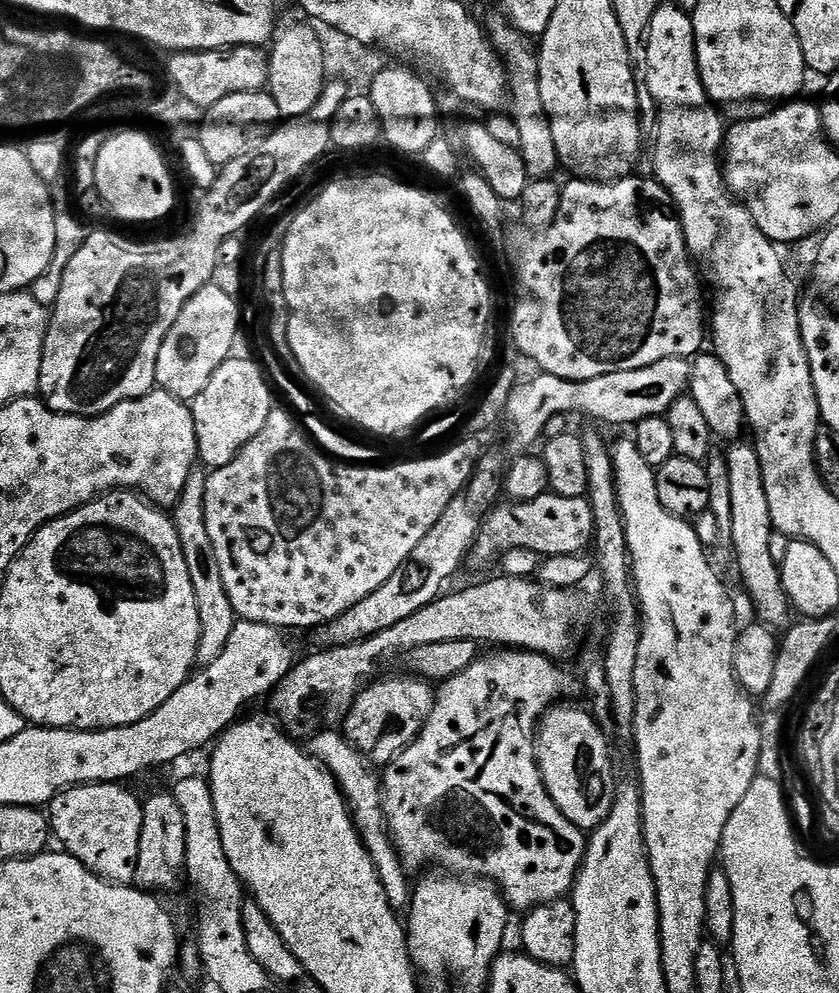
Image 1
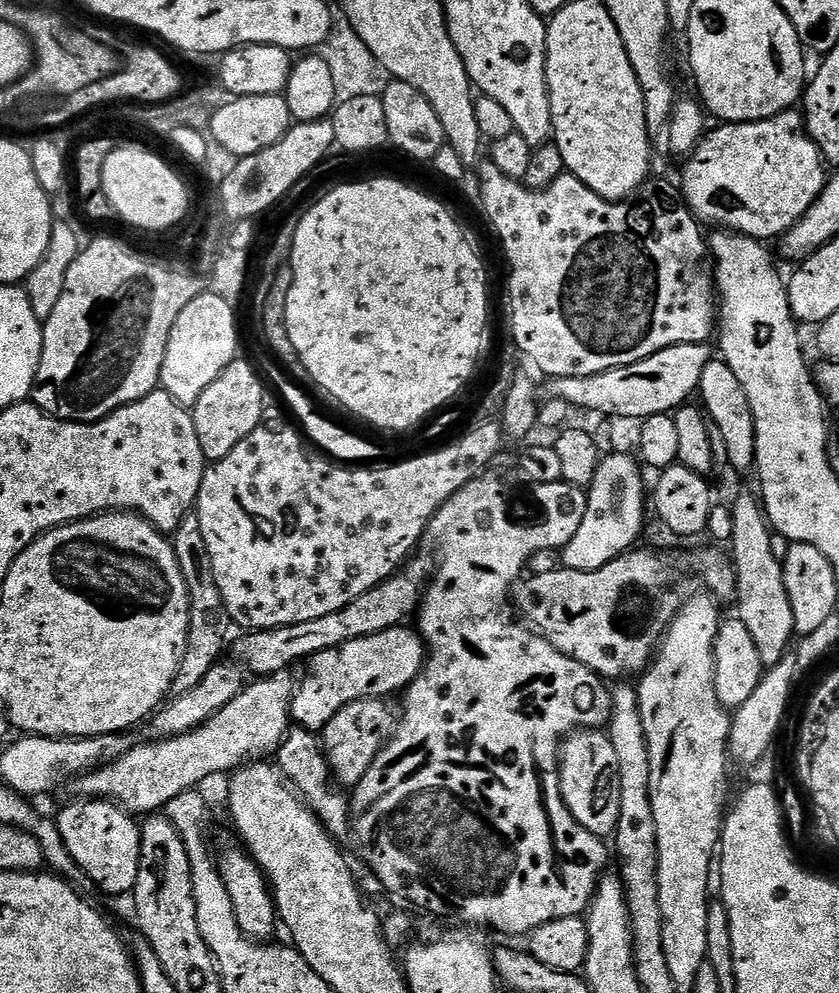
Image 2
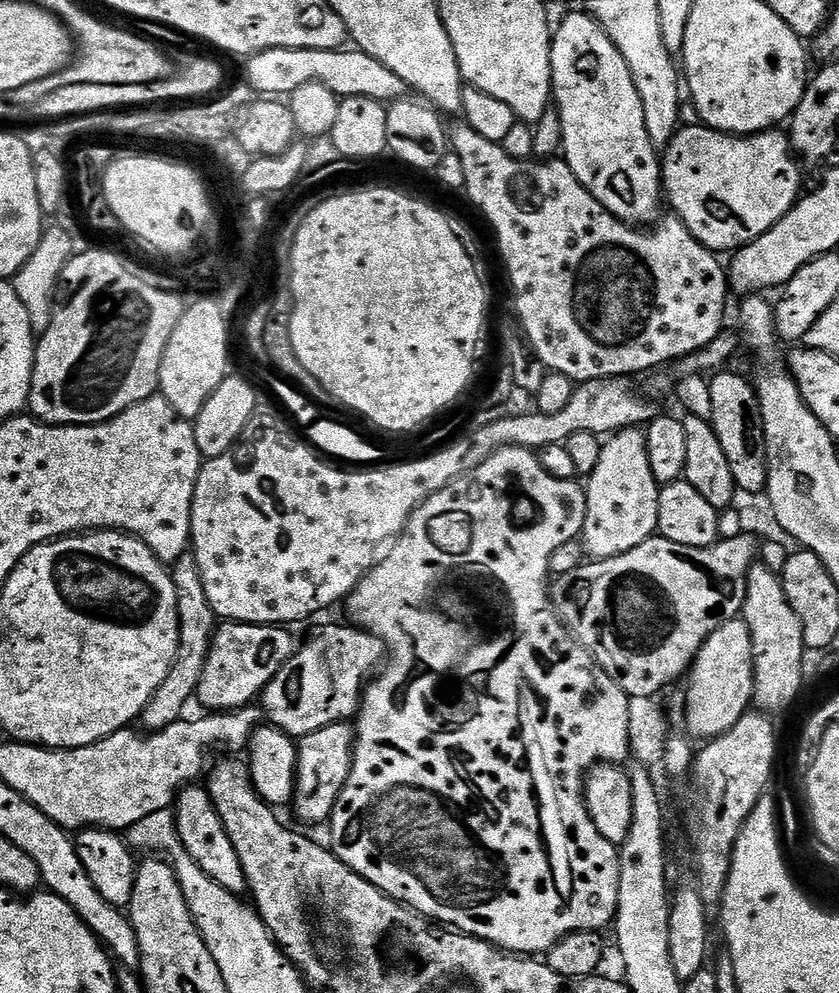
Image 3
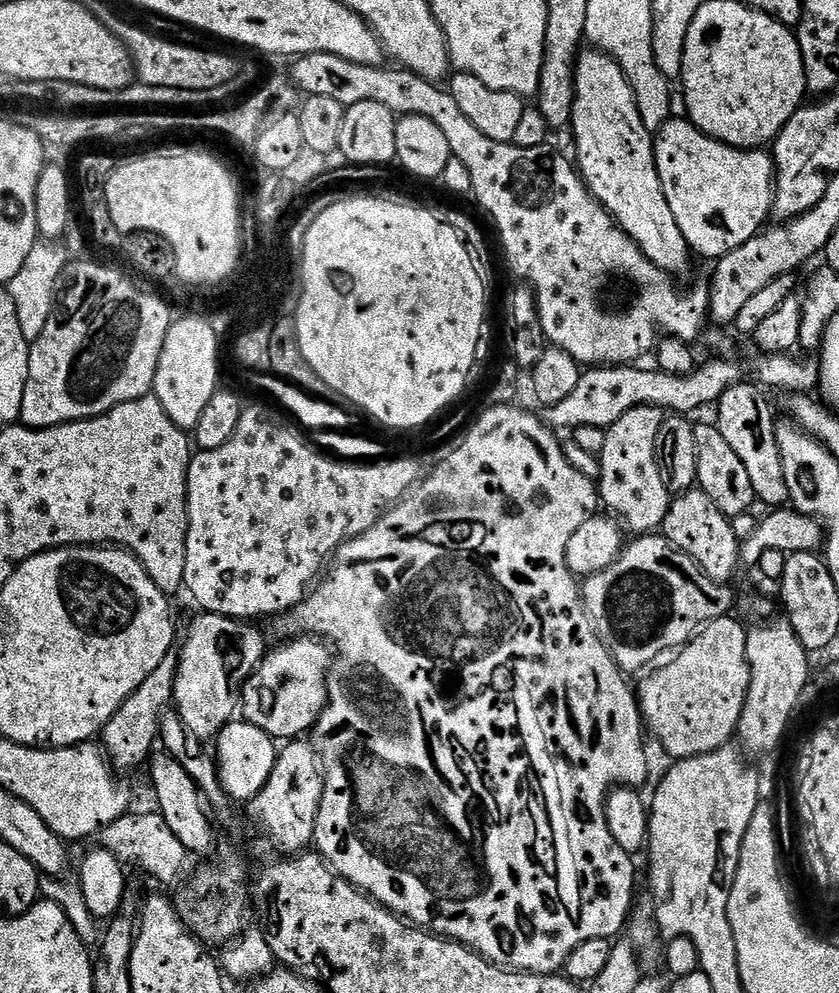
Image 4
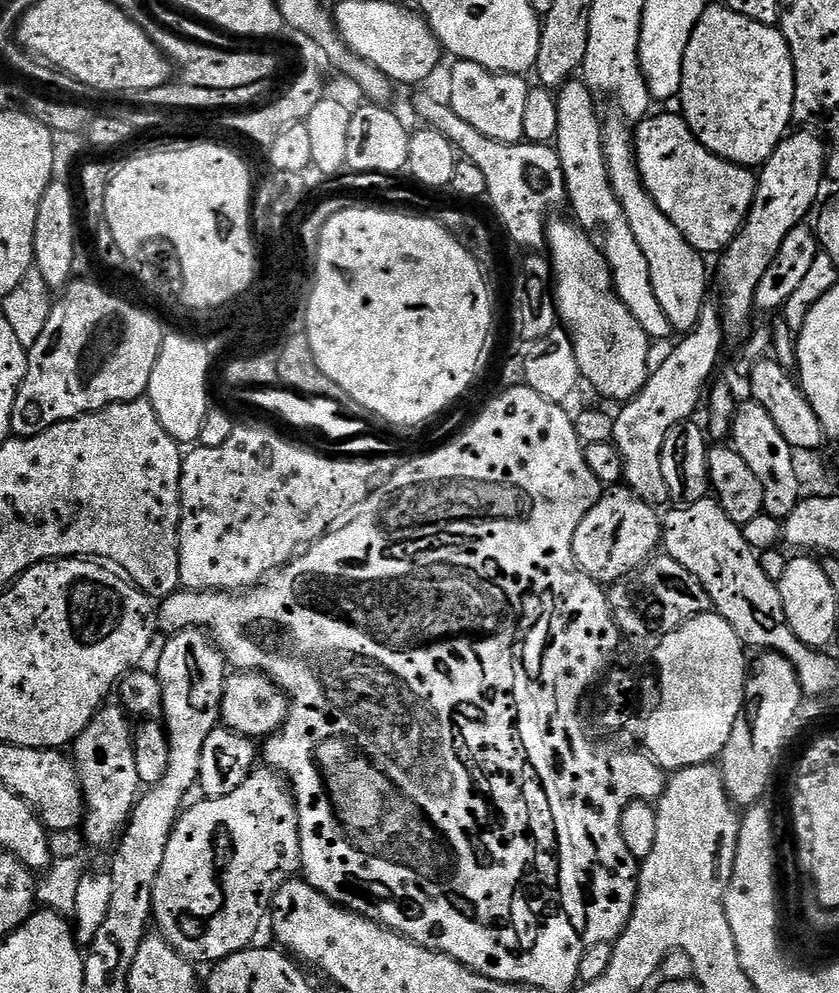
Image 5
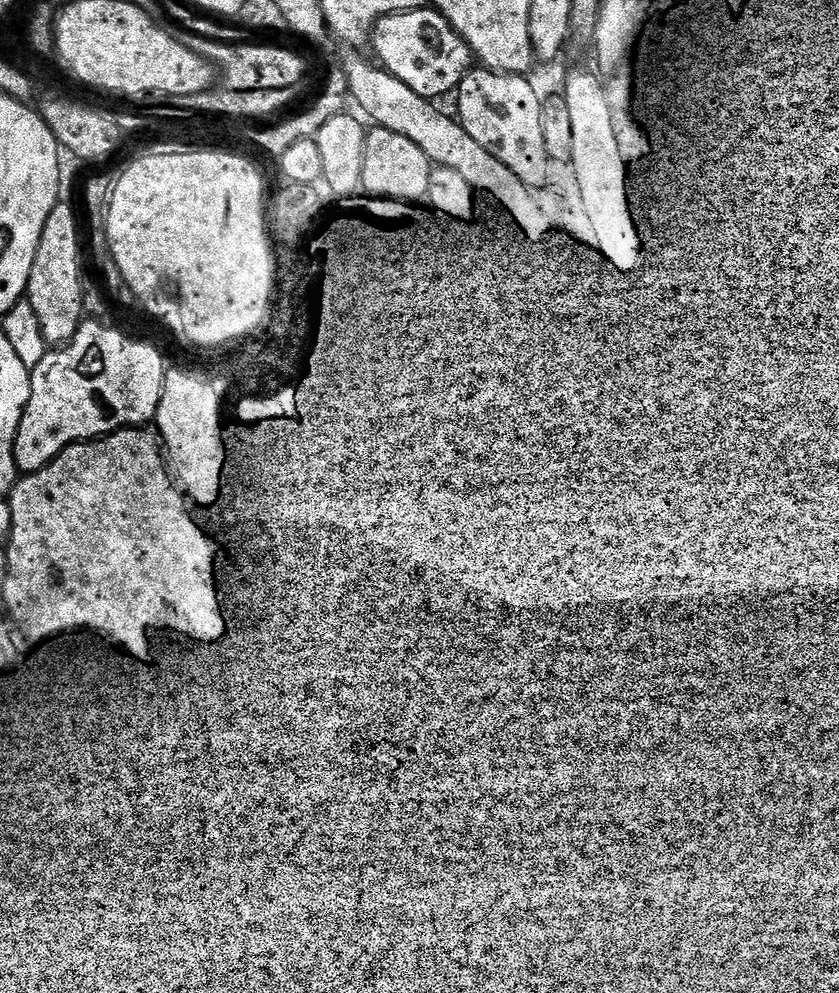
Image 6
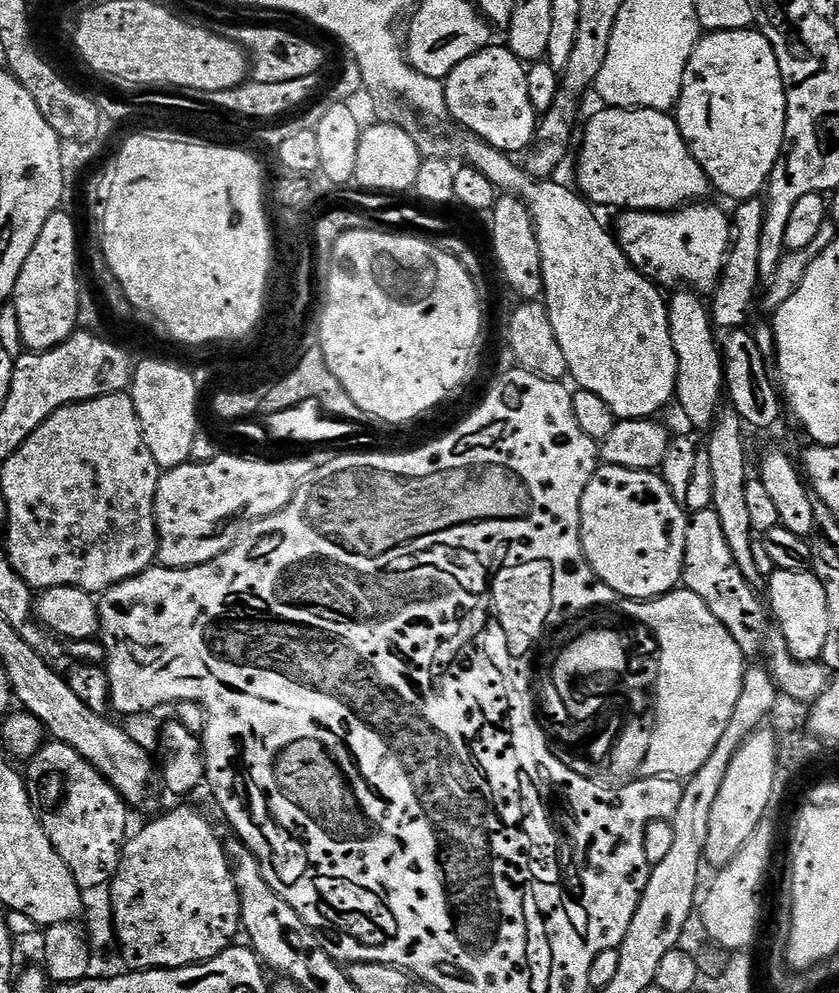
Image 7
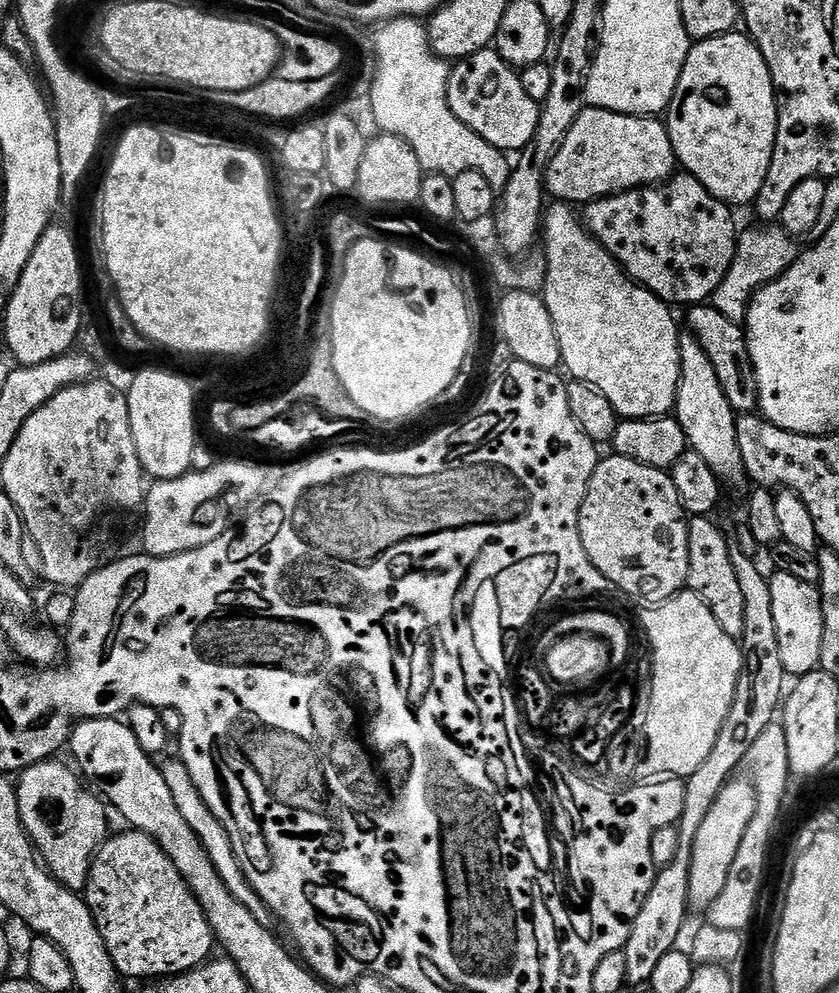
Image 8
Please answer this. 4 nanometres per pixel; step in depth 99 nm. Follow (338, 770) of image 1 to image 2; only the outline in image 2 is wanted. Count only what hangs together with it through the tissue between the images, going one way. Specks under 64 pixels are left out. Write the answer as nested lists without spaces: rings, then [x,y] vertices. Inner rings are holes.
[[[293,727],[280,743],[278,759],[280,759],[278,767],[284,773],[285,780],[299,793],[304,803],[320,817],[333,837],[341,838],[340,836],[346,835],[347,832],[349,835],[350,800],[337,787],[330,775],[328,758],[324,754],[321,737],[315,732],[308,731],[307,728]]]

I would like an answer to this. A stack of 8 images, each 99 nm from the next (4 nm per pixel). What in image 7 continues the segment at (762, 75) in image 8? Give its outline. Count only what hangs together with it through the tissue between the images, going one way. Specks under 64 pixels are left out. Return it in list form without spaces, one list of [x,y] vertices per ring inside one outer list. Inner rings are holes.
[[[730,30],[729,32],[710,32],[701,35],[700,40],[696,44],[696,49],[690,54],[688,65],[684,71],[682,78],[682,90],[680,97],[674,109],[676,125],[682,134],[682,138],[686,142],[686,146],[690,150],[690,154],[698,162],[698,166],[702,166],[702,170],[706,174],[709,185],[713,189],[716,188],[724,196],[729,196],[732,202],[743,202],[759,197],[763,193],[768,179],[772,177],[774,166],[778,162],[780,152],[784,149],[784,131],[786,130],[786,98],[787,92],[784,90],[782,82],[782,74],[778,70],[778,58],[772,49],[772,43],[763,36],[759,30]]]

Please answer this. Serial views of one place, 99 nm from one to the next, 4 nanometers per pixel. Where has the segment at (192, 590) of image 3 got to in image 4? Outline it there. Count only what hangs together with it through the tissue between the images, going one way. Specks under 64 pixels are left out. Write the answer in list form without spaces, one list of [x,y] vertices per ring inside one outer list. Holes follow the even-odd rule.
[[[169,654],[160,663],[158,670],[154,670],[154,674],[150,674],[150,678],[146,678],[142,682],[142,686],[138,686],[131,692],[126,698],[126,702],[122,702],[119,710],[112,715],[112,720],[105,724],[102,733],[102,747],[113,769],[136,768],[144,759],[145,763],[153,755],[152,743],[155,745],[158,740],[160,717],[173,703],[176,661],[177,657]]]

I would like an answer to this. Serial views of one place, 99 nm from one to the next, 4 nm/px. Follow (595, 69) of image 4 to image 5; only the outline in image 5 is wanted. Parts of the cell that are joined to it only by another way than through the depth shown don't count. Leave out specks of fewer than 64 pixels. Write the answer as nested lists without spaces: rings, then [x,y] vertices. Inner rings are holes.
[[[616,114],[609,120],[607,117],[602,127],[608,177],[622,210],[626,210],[630,230],[634,230],[634,238],[638,238],[638,246],[642,246],[642,254],[646,254],[646,266],[650,266],[650,282],[654,286],[654,295],[666,313],[666,318],[670,318],[673,333],[690,333],[700,321],[702,310],[709,299],[710,268],[708,272],[704,265],[705,257],[697,248],[690,246],[690,242],[686,242],[682,230],[678,230],[678,226],[674,226],[674,222],[670,222],[670,218],[666,218],[662,210],[658,210],[654,198],[648,193],[636,165],[633,129]]]

